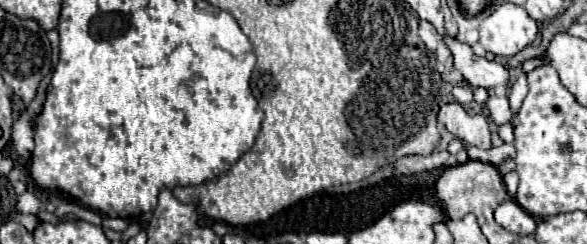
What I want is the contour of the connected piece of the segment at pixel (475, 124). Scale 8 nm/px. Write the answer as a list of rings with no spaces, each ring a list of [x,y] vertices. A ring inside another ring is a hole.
[[[458,102],[442,104],[438,122],[456,138],[478,148],[490,148],[490,130],[484,116],[468,114]]]

